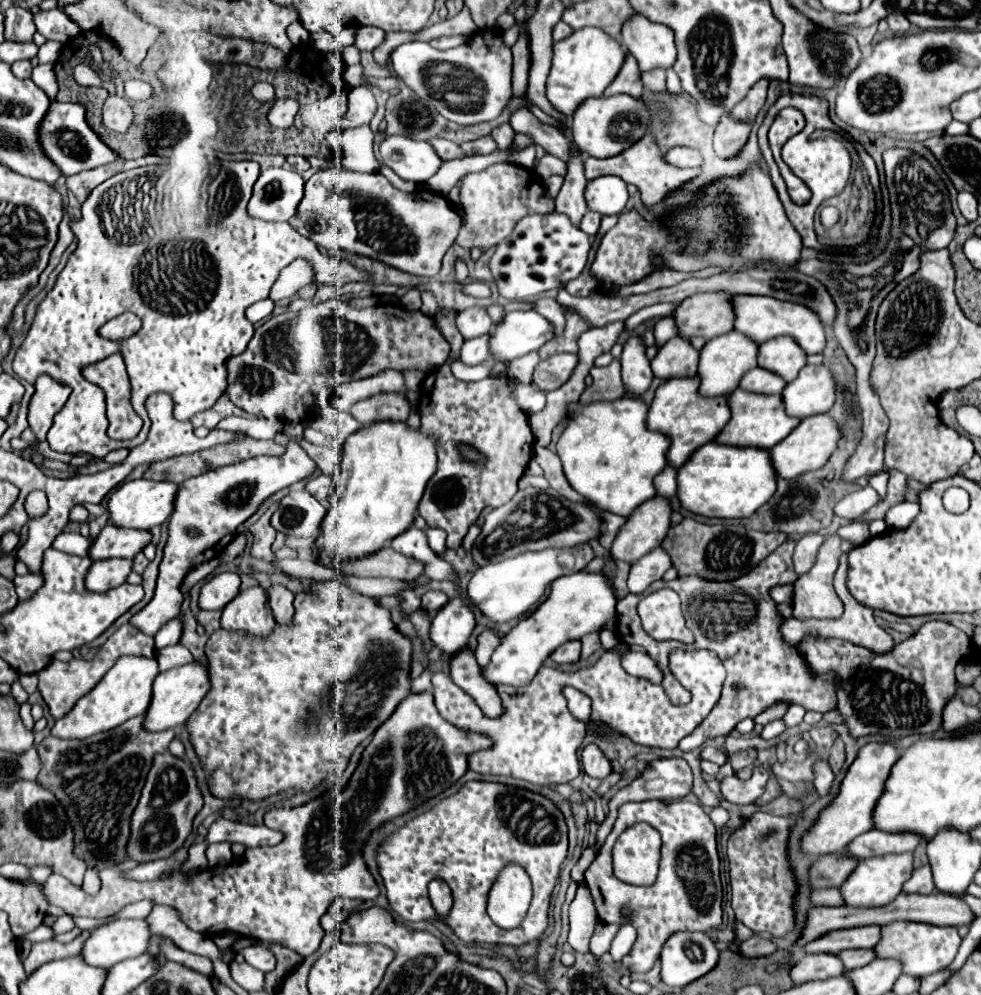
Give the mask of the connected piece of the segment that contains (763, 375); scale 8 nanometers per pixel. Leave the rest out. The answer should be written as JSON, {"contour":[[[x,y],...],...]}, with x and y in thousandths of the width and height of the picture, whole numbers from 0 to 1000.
{"contour":[[[769,369],[765,371],[756,383],[754,383],[754,389],[765,393],[765,395],[775,395],[775,397],[789,397],[789,395],[795,395],[799,391],[799,383],[793,381],[789,375],[781,373],[781,371],[775,371],[775,369]]]}

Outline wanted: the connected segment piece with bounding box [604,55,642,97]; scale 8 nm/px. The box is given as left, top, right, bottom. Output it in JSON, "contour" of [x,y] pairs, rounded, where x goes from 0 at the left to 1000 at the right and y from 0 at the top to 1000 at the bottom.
{"contour":[[[638,55],[638,63],[632,69],[632,75],[616,91],[616,95],[630,95],[630,93],[640,93],[644,97],[652,97],[654,95],[652,69],[648,67],[648,59],[644,55]]]}

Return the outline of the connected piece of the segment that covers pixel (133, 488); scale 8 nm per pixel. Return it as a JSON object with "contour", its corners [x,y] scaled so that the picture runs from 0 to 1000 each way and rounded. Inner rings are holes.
{"contour":[[[149,481],[126,483],[124,487],[118,489],[118,493],[112,497],[110,504],[110,516],[114,528],[126,532],[145,532],[145,534],[151,534],[157,528],[165,528],[177,512],[175,504],[179,499],[179,491],[181,487],[171,483],[149,483]]]}

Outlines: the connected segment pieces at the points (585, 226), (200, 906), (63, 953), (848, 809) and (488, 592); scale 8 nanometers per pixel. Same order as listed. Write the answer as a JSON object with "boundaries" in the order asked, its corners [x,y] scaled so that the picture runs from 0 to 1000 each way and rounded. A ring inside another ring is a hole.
{"boundaries":[[[[597,212],[597,216],[593,218],[593,224],[591,224],[591,230],[597,232],[599,236],[608,236],[608,232],[612,228],[612,220],[614,220],[614,216],[608,216],[608,212]]],[[[426,696],[416,698],[408,711],[400,717],[400,723],[393,723],[379,745],[371,751],[367,767],[359,777],[355,789],[336,801],[336,797],[328,797],[326,801],[304,809],[304,811],[279,811],[271,815],[269,828],[276,833],[287,835],[292,841],[281,851],[265,851],[265,853],[251,853],[249,863],[245,867],[234,867],[230,871],[214,871],[202,875],[198,879],[186,879],[183,875],[175,877],[169,883],[161,885],[137,885],[120,873],[104,873],[104,893],[100,899],[88,899],[82,891],[75,891],[63,879],[51,879],[43,891],[45,902],[51,910],[63,912],[65,918],[73,922],[108,922],[120,918],[124,912],[151,904],[157,910],[171,910],[183,918],[183,926],[200,938],[206,940],[222,940],[228,936],[236,936],[249,942],[261,944],[277,944],[304,956],[308,962],[314,962],[326,952],[330,936],[326,932],[326,922],[334,916],[340,904],[357,902],[357,904],[383,904],[387,893],[381,889],[381,881],[375,875],[369,849],[375,845],[379,835],[383,835],[389,827],[404,823],[418,813],[426,811],[430,805],[449,799],[459,789],[463,789],[477,773],[477,755],[488,755],[502,750],[502,744],[495,739],[477,739],[457,725],[449,721],[442,711],[440,696]],[[347,807],[349,807],[349,843],[347,843]]],[[[43,946],[43,948],[35,948],[31,960],[24,964],[24,974],[31,980],[37,972],[41,972],[43,968],[49,966],[57,966],[57,964],[67,964],[77,960],[77,956],[82,958],[82,946],[73,946],[73,948],[61,948],[61,946]]],[[[885,747],[877,753],[871,767],[866,769],[860,785],[856,787],[854,799],[848,803],[844,811],[840,811],[834,819],[834,823],[828,827],[828,831],[815,841],[815,855],[820,859],[832,861],[832,859],[844,859],[844,857],[856,857],[864,851],[864,847],[889,833],[889,811],[893,809],[893,803],[901,795],[901,785],[913,767],[917,757],[907,747]]],[[[587,548],[587,550],[577,550],[577,552],[538,554],[528,560],[489,570],[477,586],[477,600],[495,622],[499,622],[502,626],[514,626],[514,624],[534,618],[544,606],[548,606],[550,600],[555,598],[557,590],[565,582],[591,574],[603,562],[606,562],[606,556],[599,548]]]]}

